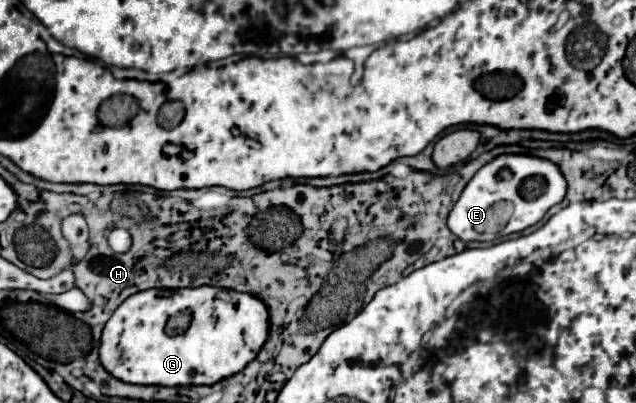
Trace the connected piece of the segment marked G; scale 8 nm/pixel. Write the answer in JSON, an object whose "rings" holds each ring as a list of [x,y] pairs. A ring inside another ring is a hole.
{"rings":[[[194,287],[176,289],[170,295],[162,295],[158,289],[148,289],[128,297],[108,319],[102,341],[100,341],[100,361],[104,369],[132,385],[164,385],[164,387],[184,387],[184,385],[214,385],[238,371],[242,371],[262,349],[268,339],[268,309],[266,305],[250,293],[238,293],[220,287]],[[190,311],[190,327],[178,335],[168,335],[164,331],[168,319],[176,313]]]}

